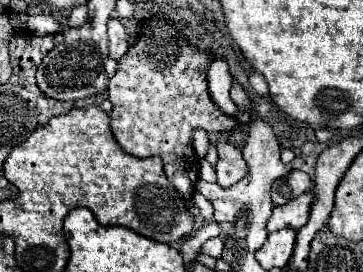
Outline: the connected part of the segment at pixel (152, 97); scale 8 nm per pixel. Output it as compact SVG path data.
M160 21L160 27L156 39L150 39L148 31L140 29L138 45L132 45L118 61L116 73L108 83L108 95L114 105L110 125L116 141L126 153L134 157L162 157L170 183L186 195L192 207L190 193L198 181L198 157L192 147L192 129L202 127L206 131L224 133L232 131L236 121L220 113L208 93L206 73L212 57L180 39L170 23Z

